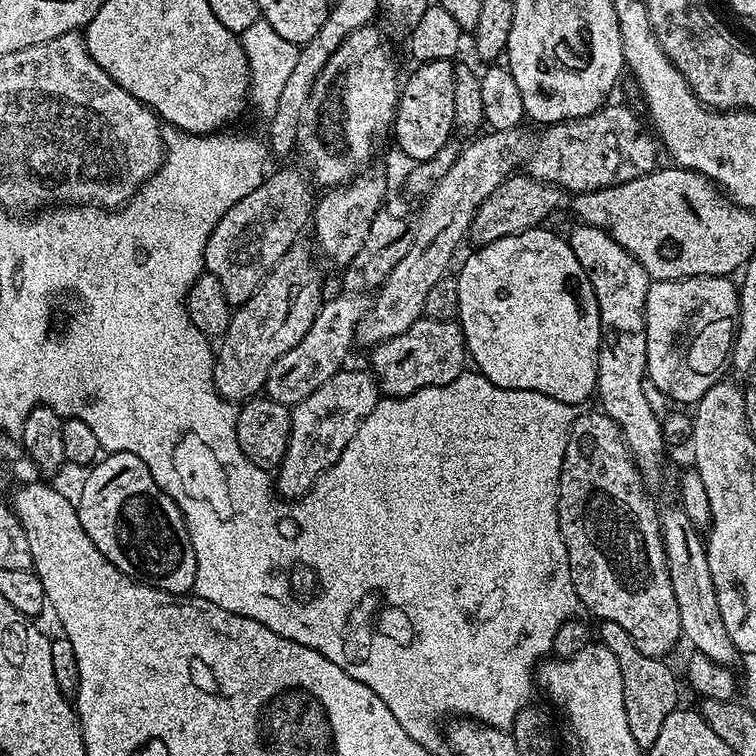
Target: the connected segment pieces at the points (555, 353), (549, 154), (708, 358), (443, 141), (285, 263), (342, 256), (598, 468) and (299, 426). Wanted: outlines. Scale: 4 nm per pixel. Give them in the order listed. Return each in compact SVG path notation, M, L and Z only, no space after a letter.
M547 227L531 228L506 238L498 238L494 242L477 247L464 260L460 272L455 273L458 286L458 310L460 311L458 323L464 331L464 341L468 347L468 355L475 371L484 376L494 386L503 388L517 388L518 390L534 390L538 394L546 394L550 398L558 398L558 402L583 405L583 400L593 399L598 378L598 354L600 353L600 311L598 298L594 294L594 286L590 286L590 278L586 278L586 270L578 258L574 258L574 250L562 235L555 236L547 232Z
M608 102L593 116L549 124L541 131L544 133L538 136L538 143L526 161L527 175L571 194L593 192L642 178L658 167L658 144L641 120L626 105Z
M687 276L685 280L652 280L646 294L646 358L648 359L647 379L652 380L669 401L677 400L677 405L695 405L698 396L692 393L692 372L708 376L716 372L720 364L716 360L725 359L726 344L716 340L716 324L735 321L738 314L738 288L727 276Z
M435 60L416 66L412 77L403 81L400 90L394 125L397 146L409 156L409 161L432 160L434 154L453 139L455 128L453 61Z
M297 242L290 250L286 250L274 270L270 270L270 274L262 282L262 286L258 286L252 297L233 311L230 326L225 330L219 341L220 348L218 344L218 351L215 353L214 386L223 400L243 402L253 399L263 389L274 362L278 362L278 358L282 358L286 350L294 350L294 346L298 346L298 342L306 338L306 330L310 330L326 293L320 285L320 268L316 265L317 257L313 249L303 248L302 245L303 243Z
M369 166L360 175L349 180L323 194L324 197L317 199L314 211L310 217L311 231L316 231L315 247L320 247L319 255L338 266L348 265L349 262L362 250L362 242L366 242L366 234L370 234L370 222L385 207L384 195L388 192L388 180L384 172L377 166Z
M595 411L588 412L585 416L584 413L577 415L574 426L568 435L566 454L560 467L560 493L558 494L556 513L562 530L562 538L566 542L566 554L570 558L570 574L574 582L574 590L578 594L581 605L585 609L588 607L596 615L595 619L597 621L618 622L618 626L622 626L622 630L626 630L626 634L630 634L634 646L638 646L638 650L642 650L642 654L664 658L667 657L667 652L676 643L681 643L682 633L680 631L680 619L678 618L678 601L674 598L674 586L670 586L670 570L666 570L666 554L664 553L664 543L660 533L658 508L657 505L652 505L652 500L648 497L649 489L640 476L640 472L636 469L636 463L632 461L628 443L624 440L624 435L620 433L620 427L609 416L604 415L603 411Z
M341 370L331 376L310 398L291 405L292 429L286 454L282 458L274 487L281 497L303 498L312 491L313 482L324 475L324 471L338 462L338 458L348 449L350 438L358 426L372 413L374 406L382 398L380 386L371 371L347 372Z

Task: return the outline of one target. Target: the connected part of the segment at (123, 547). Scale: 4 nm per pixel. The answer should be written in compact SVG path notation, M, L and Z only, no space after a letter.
M109 452L87 469L88 477L80 488L80 500L75 501L76 513L80 519L82 530L90 534L90 542L98 546L100 553L122 574L149 584L163 592L188 594L194 586L196 559L194 546L190 542L190 534L186 530L186 522L178 506L154 482L150 470L146 470L146 462L129 452Z

